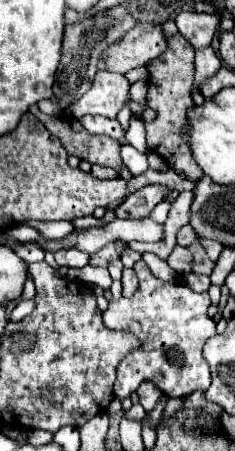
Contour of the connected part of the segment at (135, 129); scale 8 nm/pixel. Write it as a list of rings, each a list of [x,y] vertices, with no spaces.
[[[131,116],[125,137],[128,143],[139,152],[147,153],[146,131],[141,120]]]

